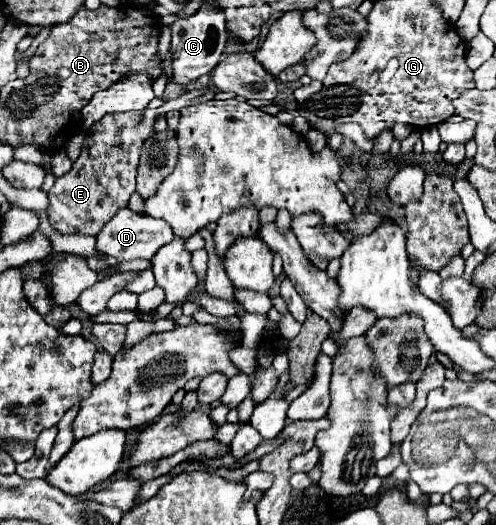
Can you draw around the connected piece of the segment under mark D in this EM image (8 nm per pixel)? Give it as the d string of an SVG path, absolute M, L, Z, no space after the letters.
M122 208L114 220L110 220L102 232L96 236L96 250L106 256L114 256L118 260L132 260L132 258L152 258L164 244L174 238L172 228L164 220L156 220L150 216L136 214L128 208Z

